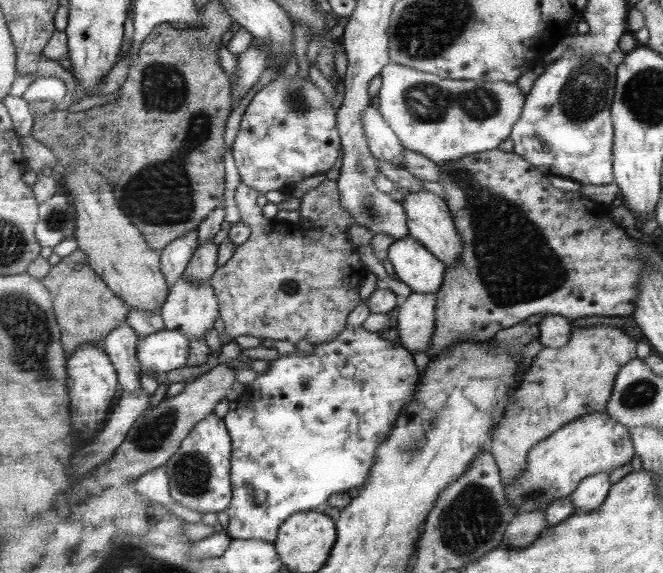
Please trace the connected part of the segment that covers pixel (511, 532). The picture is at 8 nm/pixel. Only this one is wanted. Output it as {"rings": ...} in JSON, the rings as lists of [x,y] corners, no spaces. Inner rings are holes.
{"rings":[[[539,510],[528,513],[518,512],[506,526],[501,543],[507,548],[525,548],[544,528],[545,512]]]}

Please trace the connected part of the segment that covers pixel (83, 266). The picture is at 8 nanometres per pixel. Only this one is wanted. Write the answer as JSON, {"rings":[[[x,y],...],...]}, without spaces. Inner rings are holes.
{"rings":[[[77,248],[69,256],[60,257],[60,262],[52,266],[41,281],[50,290],[51,306],[61,329],[61,344],[67,350],[67,356],[85,344],[94,344],[102,349],[106,336],[119,323],[126,321],[129,314],[126,302],[111,292],[110,287],[90,268],[85,254]]]}

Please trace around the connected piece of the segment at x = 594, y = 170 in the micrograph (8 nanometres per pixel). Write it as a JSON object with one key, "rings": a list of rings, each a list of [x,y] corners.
{"rings":[[[565,51],[559,59],[551,62],[543,69],[543,72],[533,81],[531,90],[525,98],[525,106],[522,108],[521,118],[511,127],[510,135],[508,136],[513,143],[512,150],[515,154],[524,157],[530,161],[532,165],[546,176],[563,176],[563,178],[571,178],[580,184],[593,184],[593,186],[605,186],[612,182],[612,140],[613,127],[610,117],[610,106],[614,96],[615,86],[615,70],[616,66],[609,63],[607,55],[583,53],[577,55],[573,51]]]}

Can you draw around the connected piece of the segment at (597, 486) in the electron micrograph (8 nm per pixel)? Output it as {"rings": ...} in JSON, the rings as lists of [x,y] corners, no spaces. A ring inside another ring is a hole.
{"rings":[[[597,472],[597,474],[581,480],[578,487],[567,497],[574,509],[589,512],[589,510],[595,510],[601,506],[601,503],[606,499],[610,486],[609,472]]]}

